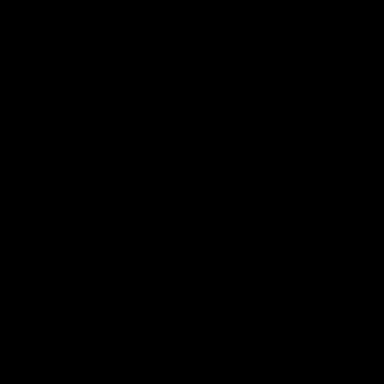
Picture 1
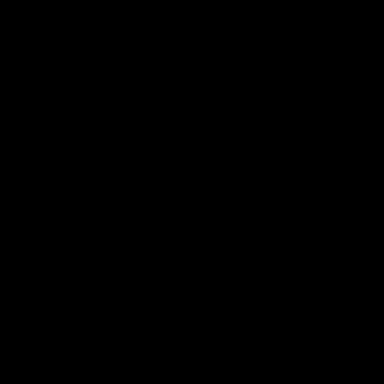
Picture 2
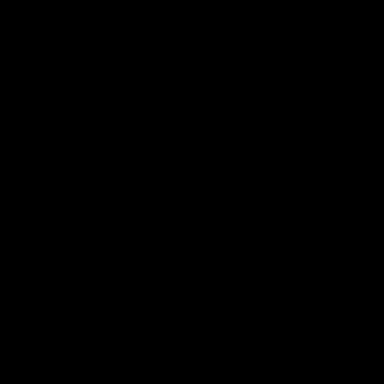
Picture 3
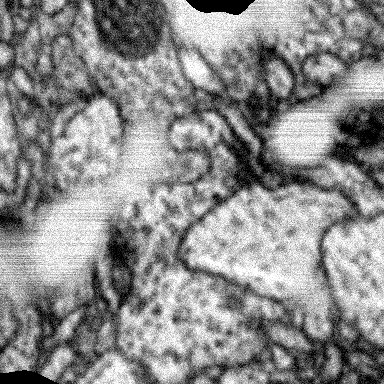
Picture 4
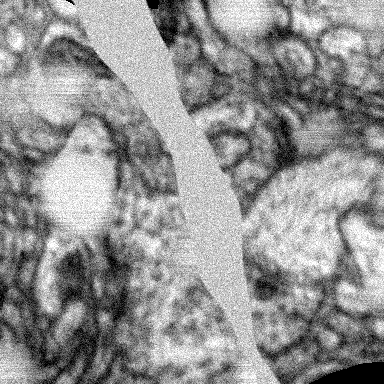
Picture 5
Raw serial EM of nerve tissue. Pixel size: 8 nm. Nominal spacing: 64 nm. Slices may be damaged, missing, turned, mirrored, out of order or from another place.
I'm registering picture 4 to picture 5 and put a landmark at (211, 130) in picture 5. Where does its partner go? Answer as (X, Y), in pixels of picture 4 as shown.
(184, 141)

